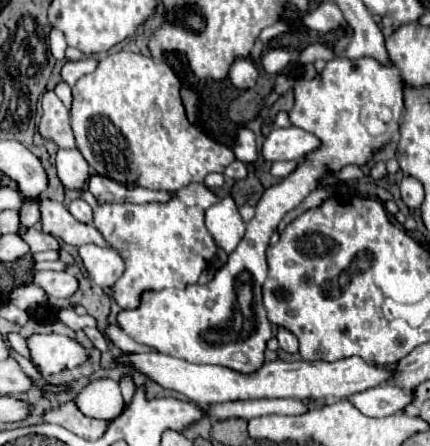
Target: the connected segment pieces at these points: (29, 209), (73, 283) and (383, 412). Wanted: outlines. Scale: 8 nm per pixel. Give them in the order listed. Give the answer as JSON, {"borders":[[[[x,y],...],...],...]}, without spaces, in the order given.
{"borders":[[[[31,202],[29,204],[23,204],[23,208],[21,208],[21,224],[25,228],[35,226],[39,222],[39,218],[41,218],[41,214],[39,214],[39,208],[37,208],[35,202],[33,204]]],[[[53,270],[35,272],[33,284],[37,284],[49,296],[55,298],[69,298],[77,290],[77,280],[73,276],[69,276],[67,272],[53,272]]],[[[381,384],[347,398],[365,416],[389,416],[403,410],[411,402],[411,392],[403,392],[393,384]]]]}

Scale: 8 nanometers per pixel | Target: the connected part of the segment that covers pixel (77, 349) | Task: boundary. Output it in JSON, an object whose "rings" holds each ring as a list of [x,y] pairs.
{"rings":[[[33,334],[27,338],[31,362],[47,378],[59,374],[65,368],[75,368],[87,360],[85,348],[69,336],[57,334]]]}

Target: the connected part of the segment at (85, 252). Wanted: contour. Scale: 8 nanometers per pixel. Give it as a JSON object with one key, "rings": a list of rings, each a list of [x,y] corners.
{"rings":[[[83,244],[79,246],[79,256],[83,260],[83,266],[89,278],[101,288],[111,288],[125,270],[121,256],[113,248],[101,248],[97,244]]]}

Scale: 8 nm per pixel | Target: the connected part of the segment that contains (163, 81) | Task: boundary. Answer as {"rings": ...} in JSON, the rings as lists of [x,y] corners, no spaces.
{"rings":[[[115,52],[99,60],[97,68],[81,76],[73,86],[71,128],[79,152],[97,174],[121,184],[175,192],[189,182],[203,182],[209,172],[223,172],[235,160],[235,154],[227,146],[199,130],[199,102],[199,94],[187,88],[163,60],[133,52]]]}

